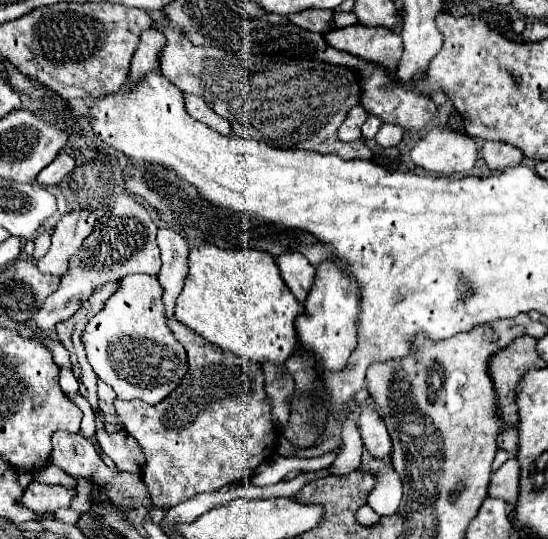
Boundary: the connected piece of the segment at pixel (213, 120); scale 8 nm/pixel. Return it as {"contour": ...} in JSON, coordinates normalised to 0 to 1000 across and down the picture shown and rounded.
{"contour":[[[338,174],[338,197],[341,197],[341,208],[345,208],[356,223],[378,230],[381,237],[389,237],[392,245],[400,245],[400,249],[407,249],[407,252],[425,252],[418,226],[414,226],[411,219],[403,219],[400,212],[392,212],[370,182],[352,178],[352,174]]]}

